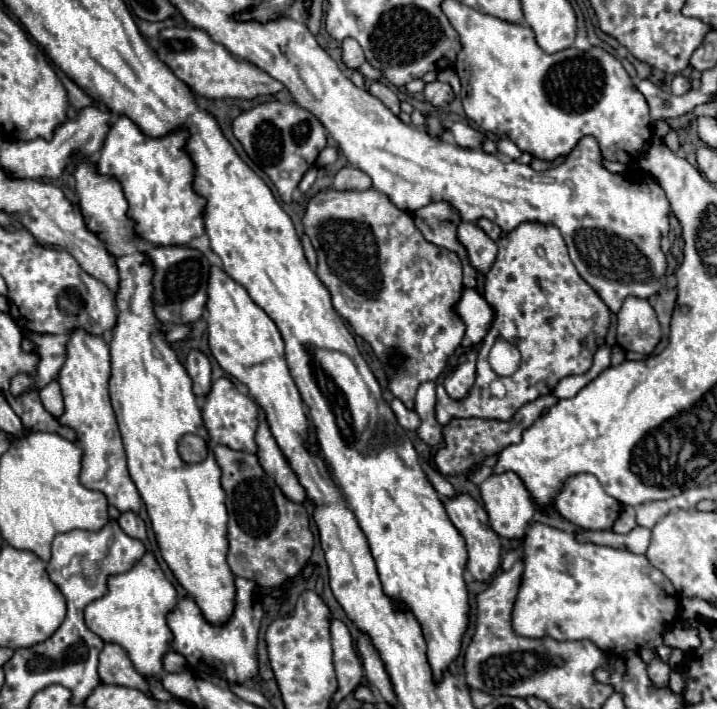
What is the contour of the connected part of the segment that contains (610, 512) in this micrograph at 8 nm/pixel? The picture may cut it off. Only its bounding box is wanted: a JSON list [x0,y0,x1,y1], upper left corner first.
[555,474,621,530]

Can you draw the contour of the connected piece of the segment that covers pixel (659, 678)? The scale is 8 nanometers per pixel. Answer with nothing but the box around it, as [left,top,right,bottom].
[647,656,671,688]

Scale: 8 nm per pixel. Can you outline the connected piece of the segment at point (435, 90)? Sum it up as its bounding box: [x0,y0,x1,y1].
[423,80,455,108]

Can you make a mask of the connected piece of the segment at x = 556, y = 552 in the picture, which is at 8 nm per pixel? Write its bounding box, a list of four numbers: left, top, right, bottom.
[513,524,679,654]

